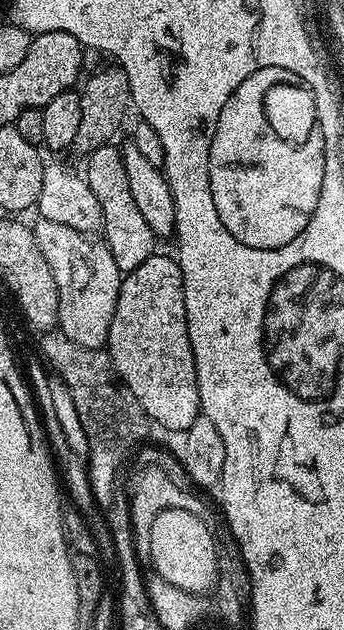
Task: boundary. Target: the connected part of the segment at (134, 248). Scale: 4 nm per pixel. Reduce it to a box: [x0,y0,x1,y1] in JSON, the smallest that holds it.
[83,145,155,272]

